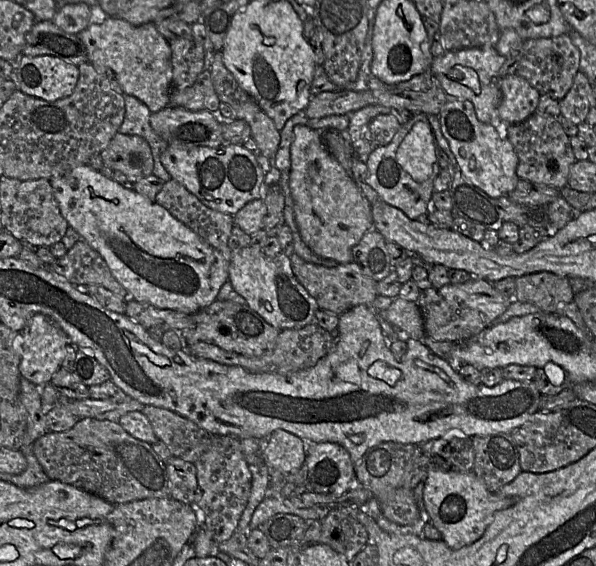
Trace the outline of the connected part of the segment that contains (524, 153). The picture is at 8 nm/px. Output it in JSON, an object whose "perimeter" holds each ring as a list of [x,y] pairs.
{"perimeter":[[[536,111],[520,123],[505,125],[503,130],[518,157],[516,174],[519,179],[557,189],[567,186],[570,169],[576,158],[570,137],[557,121],[557,117]]]}

